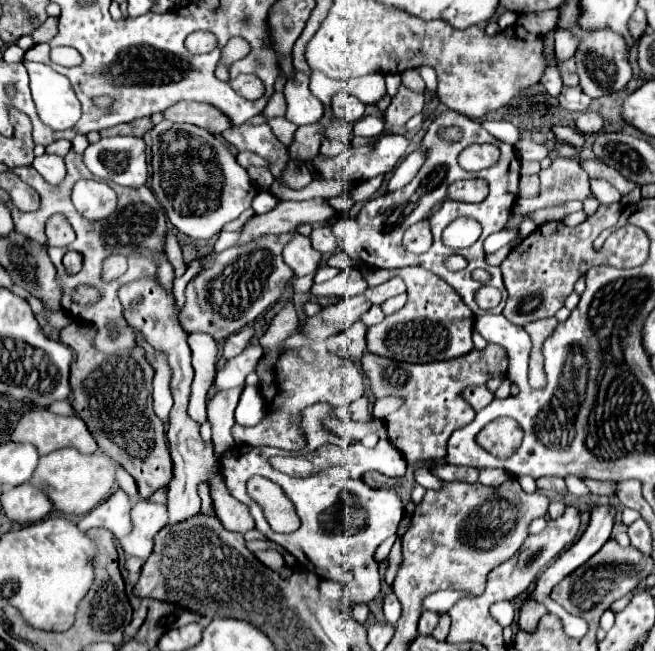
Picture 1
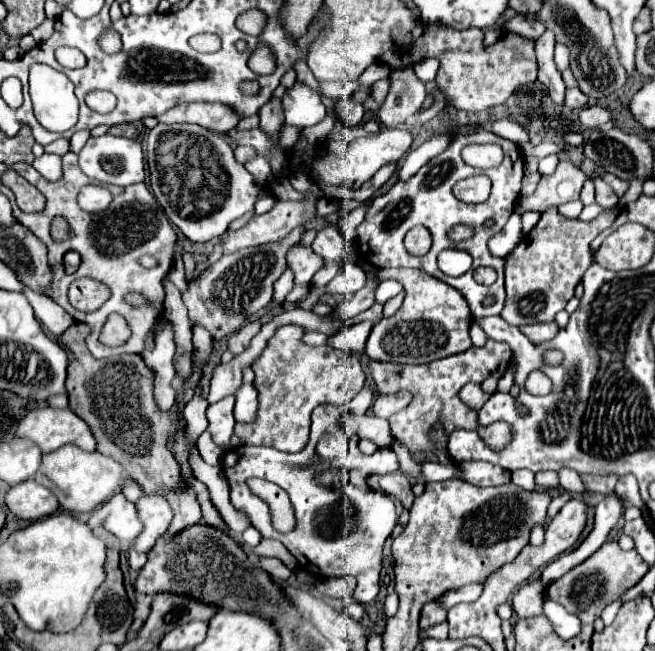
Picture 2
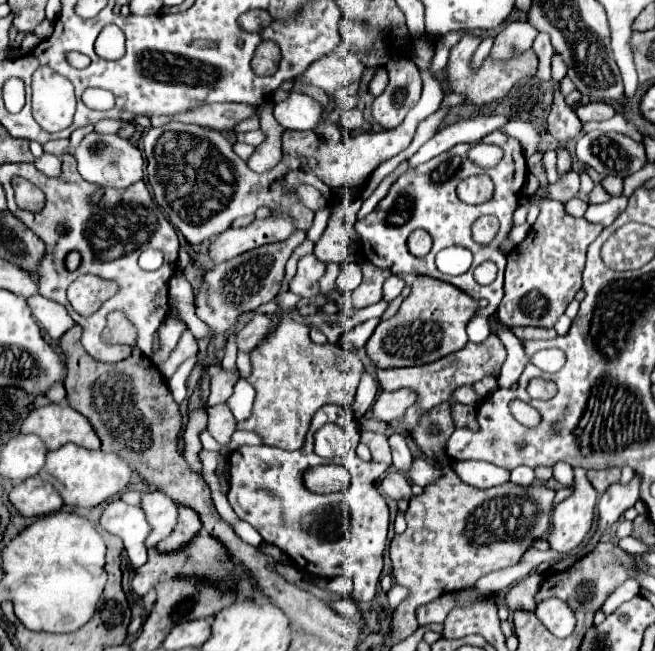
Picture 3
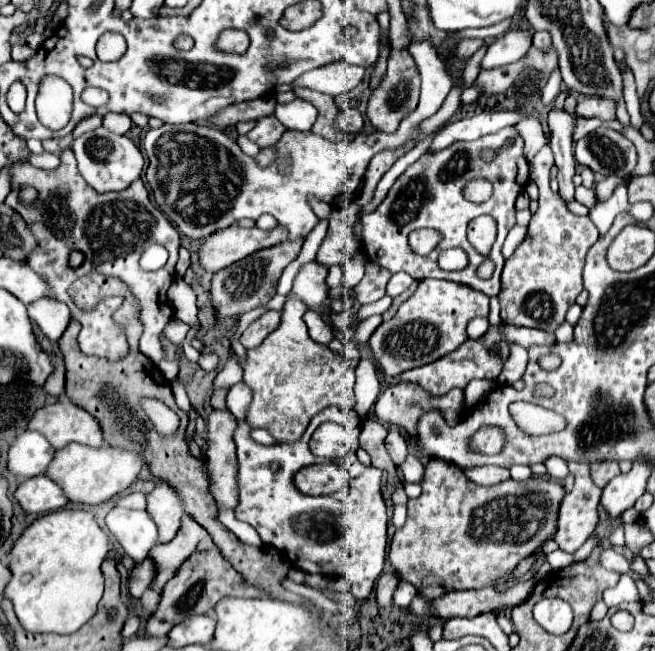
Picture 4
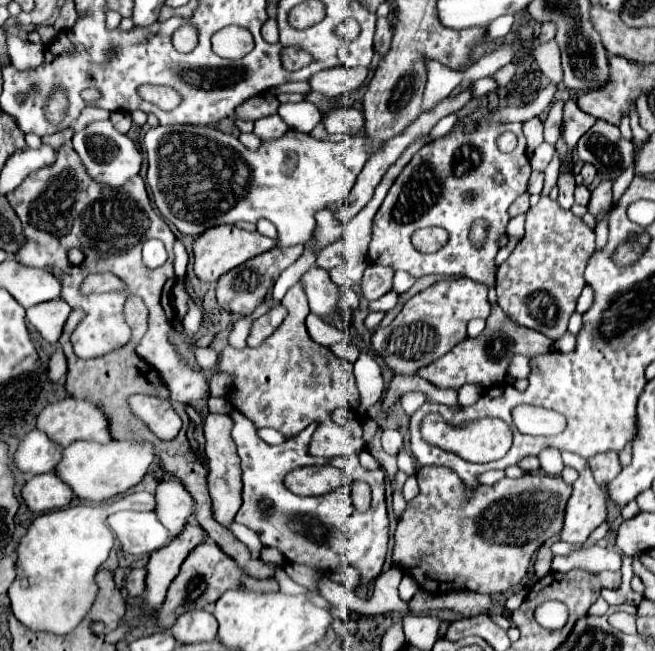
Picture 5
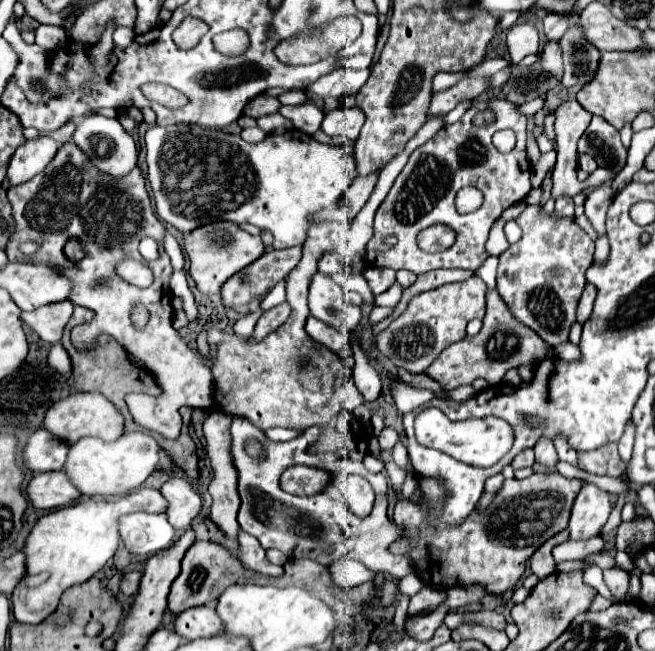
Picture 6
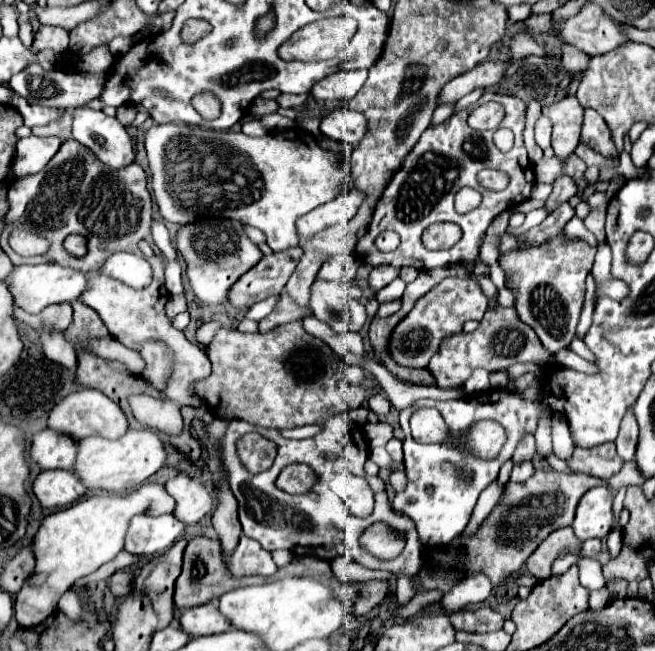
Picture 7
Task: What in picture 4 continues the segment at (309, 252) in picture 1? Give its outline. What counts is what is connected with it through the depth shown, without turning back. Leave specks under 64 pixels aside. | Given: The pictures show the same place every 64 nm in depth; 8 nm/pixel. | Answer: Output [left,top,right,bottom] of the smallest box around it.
[292,262,330,312]

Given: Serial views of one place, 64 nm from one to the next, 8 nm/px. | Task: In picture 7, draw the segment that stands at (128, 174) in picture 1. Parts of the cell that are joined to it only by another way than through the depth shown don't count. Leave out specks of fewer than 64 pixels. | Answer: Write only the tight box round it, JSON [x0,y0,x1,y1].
[72,108,134,168]

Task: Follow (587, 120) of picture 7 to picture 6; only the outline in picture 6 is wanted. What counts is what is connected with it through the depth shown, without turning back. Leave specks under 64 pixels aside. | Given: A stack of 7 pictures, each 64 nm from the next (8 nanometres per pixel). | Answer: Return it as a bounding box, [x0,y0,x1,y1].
[578,116,626,172]

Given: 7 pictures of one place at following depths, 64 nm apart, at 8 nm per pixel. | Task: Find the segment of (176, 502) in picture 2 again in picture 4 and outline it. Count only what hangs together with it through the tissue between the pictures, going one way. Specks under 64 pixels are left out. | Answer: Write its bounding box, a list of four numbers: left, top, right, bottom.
[150,516,206,596]

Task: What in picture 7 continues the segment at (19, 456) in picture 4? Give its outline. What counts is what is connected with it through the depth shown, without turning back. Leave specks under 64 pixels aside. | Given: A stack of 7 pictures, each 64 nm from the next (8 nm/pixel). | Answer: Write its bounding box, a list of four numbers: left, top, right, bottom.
[30,428,78,470]

